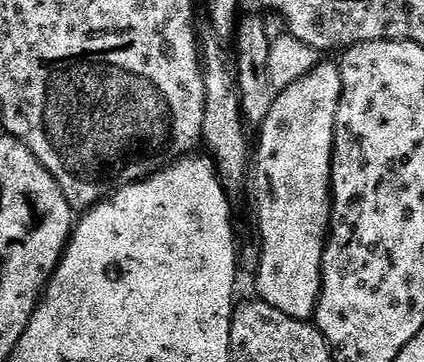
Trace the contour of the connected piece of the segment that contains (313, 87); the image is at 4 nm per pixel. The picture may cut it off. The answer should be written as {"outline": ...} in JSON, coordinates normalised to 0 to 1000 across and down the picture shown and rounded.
{"outline":[[[757,166],[712,221],[684,232],[684,243],[651,260],[646,287],[637,298],[637,320],[627,320],[627,343],[608,365],[613,395],[604,403],[604,580],[613,588],[613,646],[608,644],[608,691],[613,729],[604,749],[601,809],[611,831],[656,851],[656,862],[675,862],[675,873],[726,884],[745,865],[745,831],[755,826],[755,754],[759,751],[759,707],[764,674],[774,663],[774,630],[783,622],[783,401],[788,398],[788,354],[792,312],[807,265],[807,215],[800,180],[790,169]]]}

